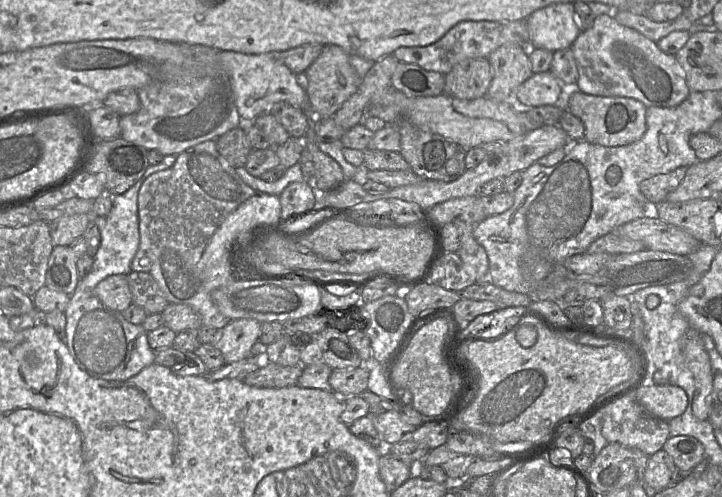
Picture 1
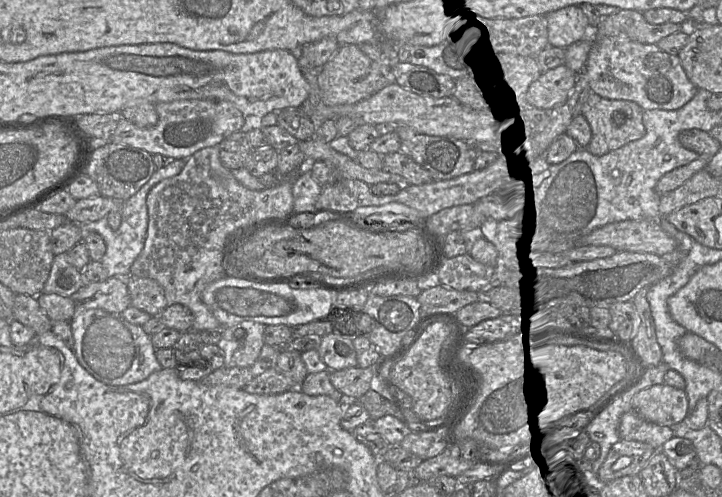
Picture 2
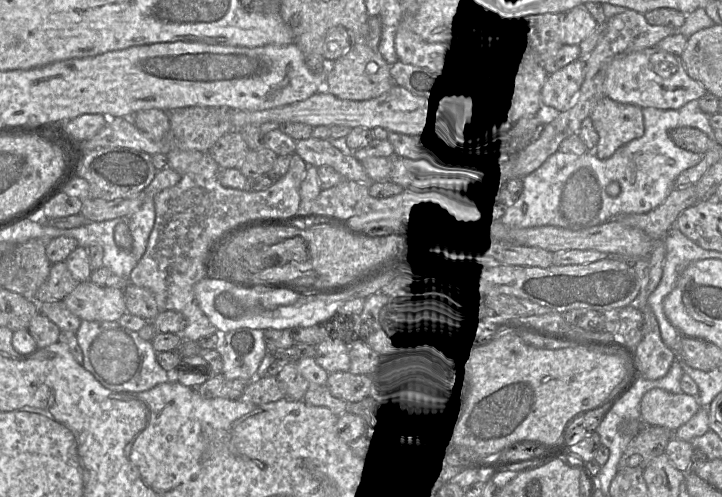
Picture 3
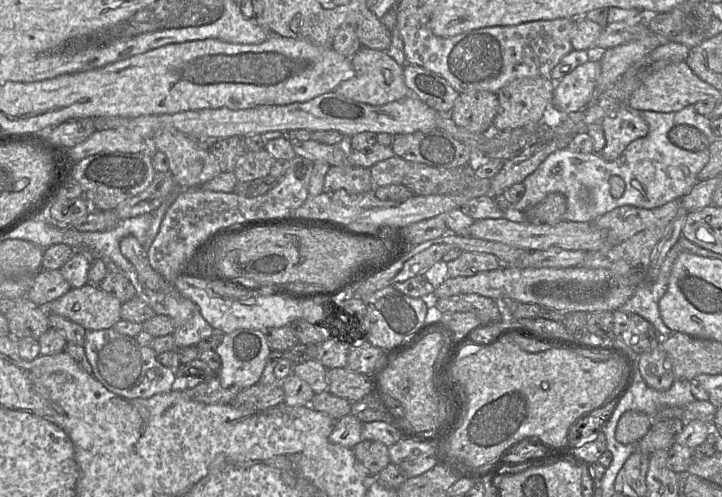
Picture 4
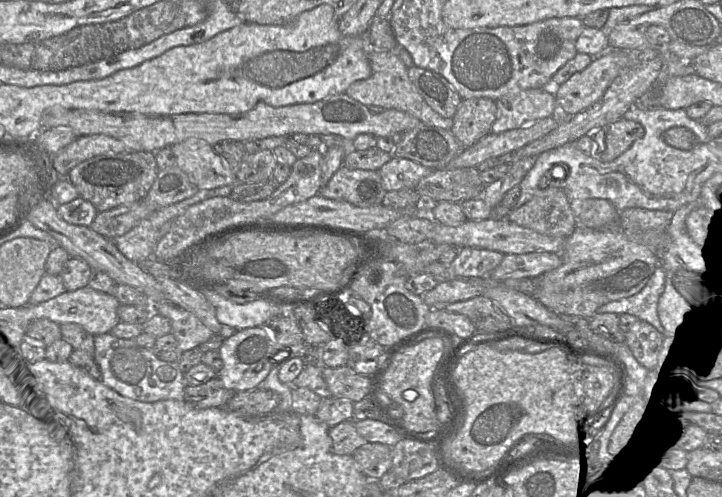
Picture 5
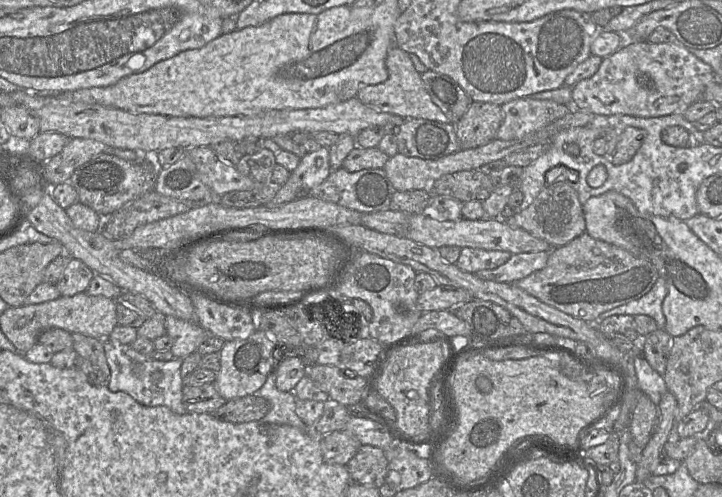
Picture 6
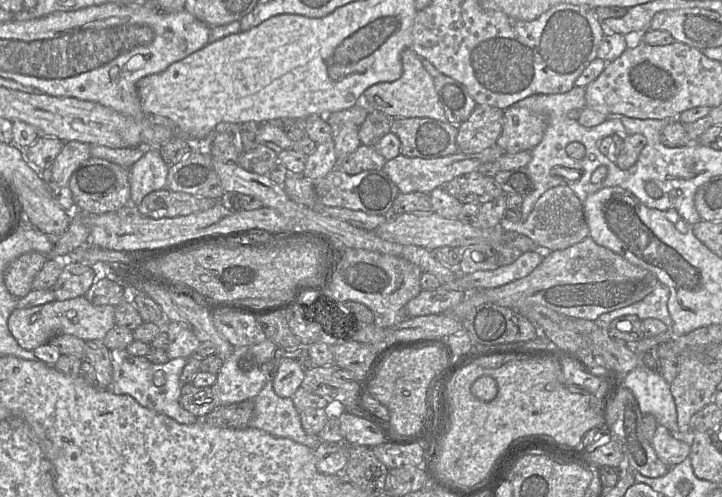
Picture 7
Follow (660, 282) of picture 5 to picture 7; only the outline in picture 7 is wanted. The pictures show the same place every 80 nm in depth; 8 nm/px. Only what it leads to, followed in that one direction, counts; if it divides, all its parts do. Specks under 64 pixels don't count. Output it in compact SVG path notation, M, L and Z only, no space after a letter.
M659 282L653 292L643 300L602 314L595 322L601 327L607 328L609 323L619 317L636 315L641 321L648 318L660 320L669 330L672 325L672 319L667 308L669 297L670 291L668 287Z

